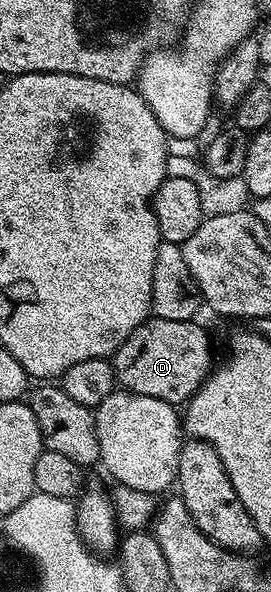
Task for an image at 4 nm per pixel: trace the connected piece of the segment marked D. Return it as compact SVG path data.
M156 318L144 320L113 353L111 363L117 383L124 391L159 398L174 406L190 400L215 367L213 344L197 322Z

